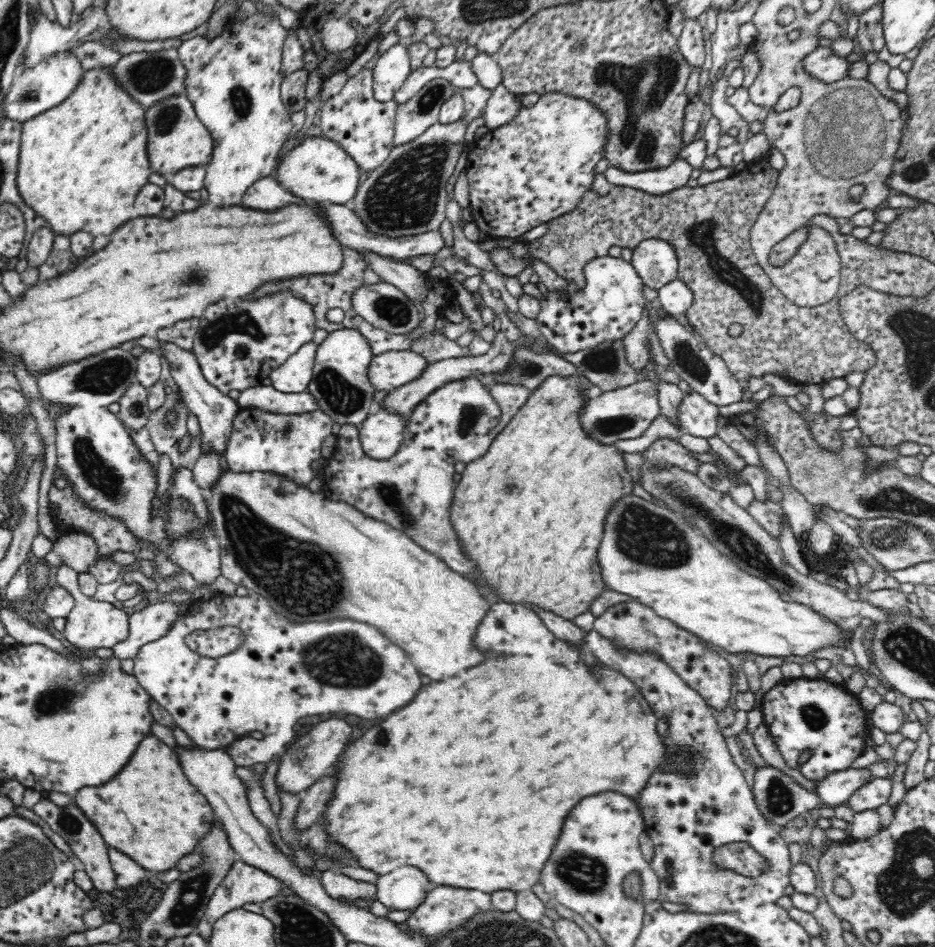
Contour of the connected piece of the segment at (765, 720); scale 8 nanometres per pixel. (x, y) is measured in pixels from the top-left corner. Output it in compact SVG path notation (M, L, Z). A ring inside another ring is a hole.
M815 678L787 679L765 694L762 699L762 724L768 727L786 765L796 768L810 781L822 780L834 770L846 770L854 760L865 752L865 739L870 738L867 730L867 714L860 705L858 696L842 690L839 685L831 684L825 679ZM804 750L811 750L811 757L806 762L798 762Z

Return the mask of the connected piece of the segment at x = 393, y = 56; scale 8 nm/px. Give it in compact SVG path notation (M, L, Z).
M400 43L380 55L372 69L372 93L378 102L392 99L411 72L407 48Z

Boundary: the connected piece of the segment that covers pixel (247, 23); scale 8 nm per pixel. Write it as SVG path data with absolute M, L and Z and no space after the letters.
M255 13L247 18L237 18L212 40L202 36L182 41L177 45L178 56L186 69L184 93L192 103L196 117L212 135L214 150L205 165L203 187L208 192L212 206L241 205L246 191L257 181L272 176L281 148L292 132L291 113L280 99L282 75L282 50L287 31L278 19L268 19Z

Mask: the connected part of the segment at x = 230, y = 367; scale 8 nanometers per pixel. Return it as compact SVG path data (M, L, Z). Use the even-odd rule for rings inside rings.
M290 291L285 293L278 293L273 295L266 295L265 297L256 299L250 299L251 295L244 297L228 297L223 301L217 302L215 305L210 305L205 311L204 314L199 318L199 332L196 334L191 352L196 355L196 360L198 365L200 365L200 371L204 375L204 380L208 382L209 385L216 387L218 391L222 392L224 395L228 395L231 390L238 390L239 392L244 392L247 388L258 386L264 382L267 382L269 374L275 368L278 368L289 356L292 356L295 352L298 352L298 349L313 340L314 332L318 329L317 323L314 322L314 315L310 311L310 305L302 301L300 298L292 295Z

